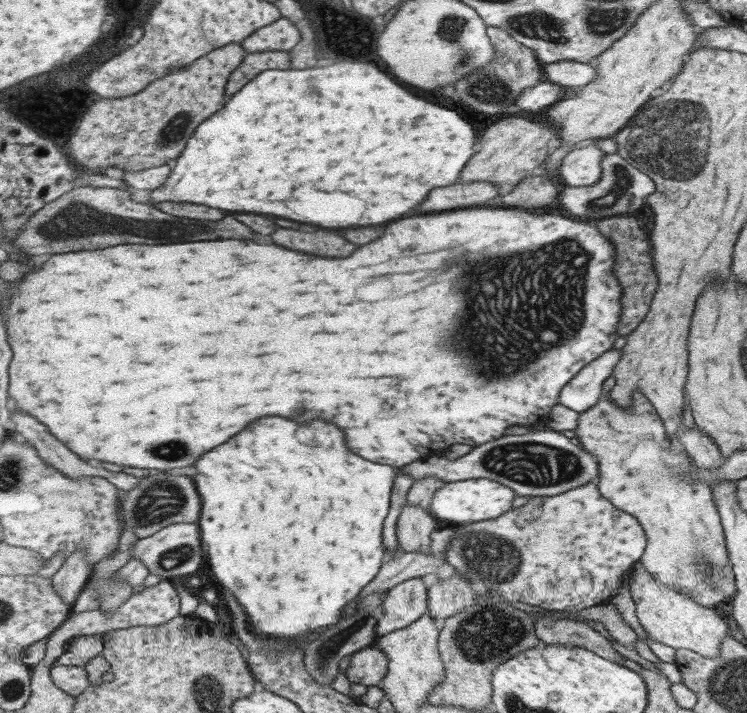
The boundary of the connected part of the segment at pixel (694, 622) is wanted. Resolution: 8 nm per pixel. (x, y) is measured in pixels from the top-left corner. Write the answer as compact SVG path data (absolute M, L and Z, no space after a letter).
M642 560L633 565L627 575L627 582L636 604L638 619L655 641L667 644L672 649L692 650L707 658L719 656L727 626L717 614L713 614L713 608L705 608L673 587L657 581Z

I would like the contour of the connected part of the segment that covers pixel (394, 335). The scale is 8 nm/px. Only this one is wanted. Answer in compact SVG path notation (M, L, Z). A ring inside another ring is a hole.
M497 202L485 208L451 210L397 220L389 224L379 240L361 246L355 256L339 260L287 250L277 244L257 244L255 240L209 240L195 244L169 244L163 248L123 244L95 252L87 250L48 256L51 260L41 270L13 286L15 320L11 318L9 308L9 342L15 352L11 362L11 398L17 402L17 408L45 422L61 442L71 446L70 449L83 459L164 471L195 464L203 454L229 442L249 424L261 420L263 414L285 416L295 422L299 422L301 414L301 426L313 420L331 422L347 434L347 446L351 446L355 454L363 454L363 458L371 458L371 462L387 464L397 470L420 457L443 453L453 444L477 447L497 441L511 426L546 423L553 406L560 403L565 386L619 340L624 289L616 275L617 245L603 236L595 224L573 220L557 212L537 214L523 208L507 208ZM525 256L529 256L531 262L521 262L517 270L505 270L509 262Z

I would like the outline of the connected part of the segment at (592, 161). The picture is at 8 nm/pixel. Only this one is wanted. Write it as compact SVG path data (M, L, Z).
M593 143L574 148L563 159L562 180L566 186L591 186L603 177L603 152Z

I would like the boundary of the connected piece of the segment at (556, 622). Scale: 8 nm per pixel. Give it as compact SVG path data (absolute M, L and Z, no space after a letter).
M541 617L536 624L536 634L541 643L567 644L585 647L595 651L595 654L606 659L632 665L629 659L622 656L613 648L613 644L593 630L589 624L575 619L557 619L555 617Z

